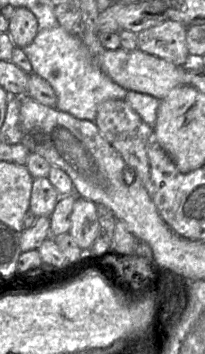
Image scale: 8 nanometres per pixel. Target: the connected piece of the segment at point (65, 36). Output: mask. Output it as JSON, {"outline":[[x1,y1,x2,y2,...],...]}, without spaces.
{"outline":[[61,26,50,29,39,29,34,40,22,48,32,65,32,72,45,79,54,89,57,96,56,108,80,120,95,121,97,108,106,100,125,100,127,90,115,83,98,64,98,55,104,51,99,40,99,35,94,34,94,39,89,46,85,46,77,37,69,34]]}

